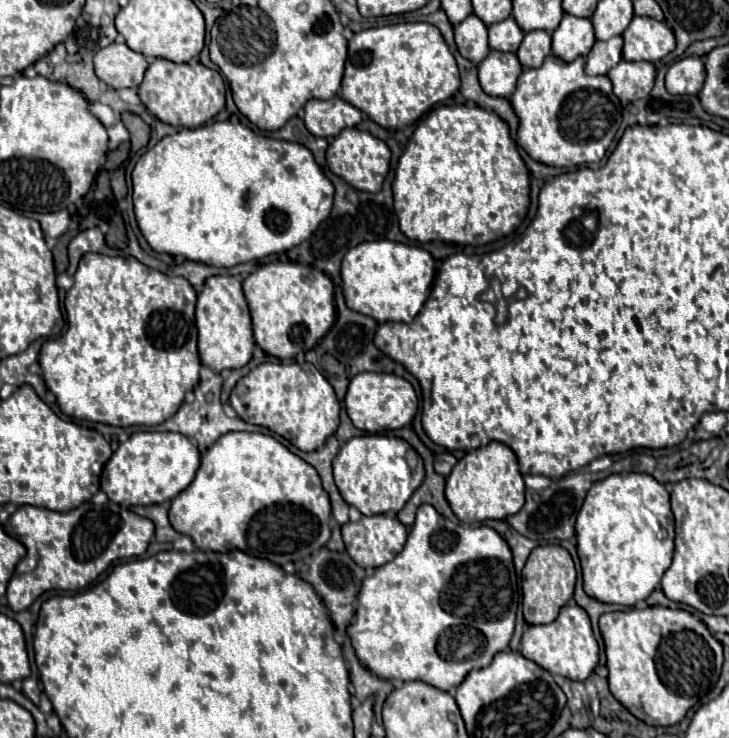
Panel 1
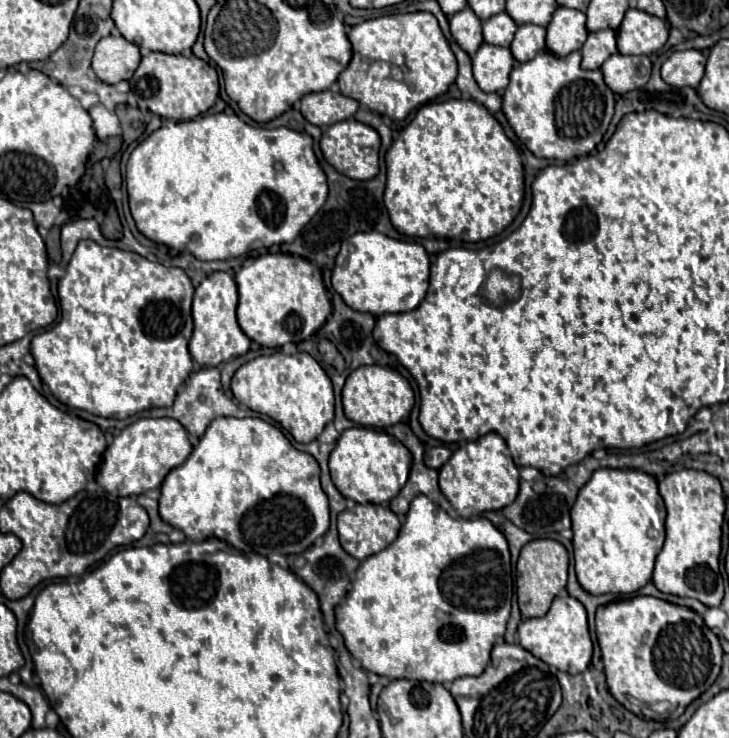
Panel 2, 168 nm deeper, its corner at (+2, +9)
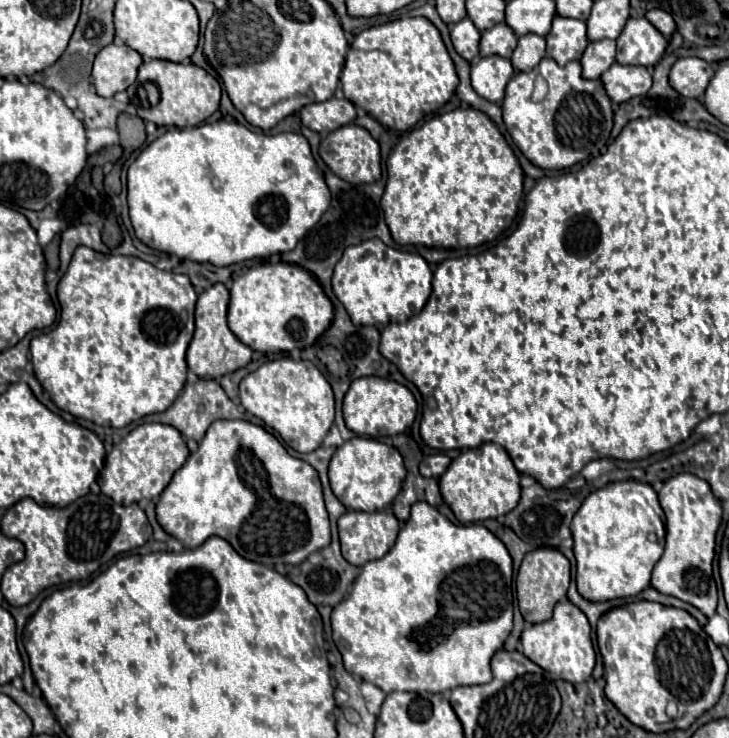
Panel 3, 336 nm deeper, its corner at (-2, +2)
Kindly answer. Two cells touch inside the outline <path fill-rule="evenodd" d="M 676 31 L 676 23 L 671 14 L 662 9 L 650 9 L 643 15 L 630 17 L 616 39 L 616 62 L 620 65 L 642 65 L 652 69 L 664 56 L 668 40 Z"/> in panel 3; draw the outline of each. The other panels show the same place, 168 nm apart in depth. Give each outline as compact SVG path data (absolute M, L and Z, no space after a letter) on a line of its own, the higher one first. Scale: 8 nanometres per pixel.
M650 9L647 10L643 16L647 18L667 40L669 40L674 31L676 31L676 23L667 11L663 11L662 9Z
M643 15L630 17L616 39L616 62L652 69L664 56L668 40Z

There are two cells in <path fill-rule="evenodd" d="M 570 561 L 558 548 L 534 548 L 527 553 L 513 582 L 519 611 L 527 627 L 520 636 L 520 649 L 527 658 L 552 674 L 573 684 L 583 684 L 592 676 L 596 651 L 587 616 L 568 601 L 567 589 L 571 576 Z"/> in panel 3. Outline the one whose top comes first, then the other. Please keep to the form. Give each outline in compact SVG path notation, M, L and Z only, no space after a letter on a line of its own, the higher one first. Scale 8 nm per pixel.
M534 548L525 555L513 587L517 601L519 601L519 611L527 625L549 621L555 605L559 600L566 598L571 576L569 563L569 559L558 548Z
M567 598L555 605L549 621L530 624L520 636L520 649L527 658L552 674L555 679L561 678L573 684L583 684L592 676L595 667L596 651L591 638L591 626L587 616Z

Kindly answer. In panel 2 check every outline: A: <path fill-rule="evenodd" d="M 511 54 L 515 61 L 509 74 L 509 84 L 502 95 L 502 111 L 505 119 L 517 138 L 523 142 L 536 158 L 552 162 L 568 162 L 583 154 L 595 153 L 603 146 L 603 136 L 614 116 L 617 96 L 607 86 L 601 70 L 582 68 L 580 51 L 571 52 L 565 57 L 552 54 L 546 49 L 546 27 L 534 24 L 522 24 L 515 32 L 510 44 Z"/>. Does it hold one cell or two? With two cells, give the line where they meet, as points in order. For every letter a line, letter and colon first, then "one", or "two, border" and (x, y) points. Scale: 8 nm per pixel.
A: two, border (546, 49), (539, 51), (526, 61), (515, 62)

